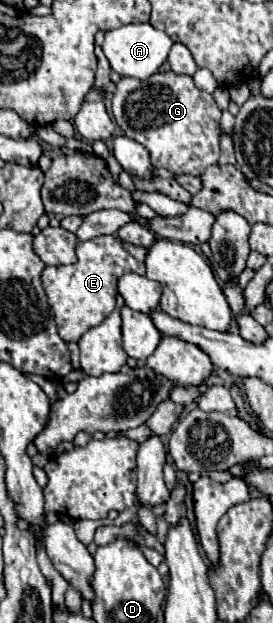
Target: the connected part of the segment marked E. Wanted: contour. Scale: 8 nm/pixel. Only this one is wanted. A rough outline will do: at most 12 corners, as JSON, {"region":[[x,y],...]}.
{"region":[[117,236],[47,266],[59,336],[77,342],[115,308],[117,280],[145,272]]}

